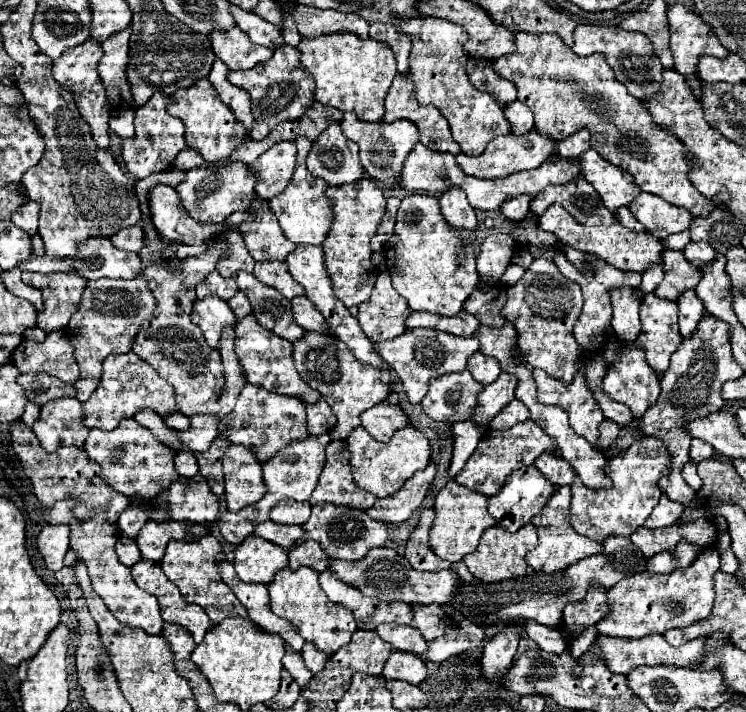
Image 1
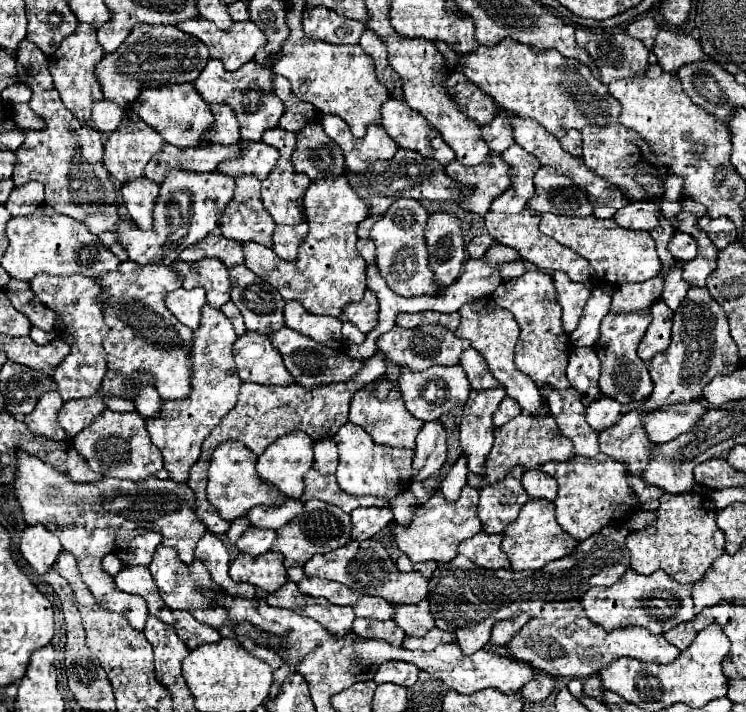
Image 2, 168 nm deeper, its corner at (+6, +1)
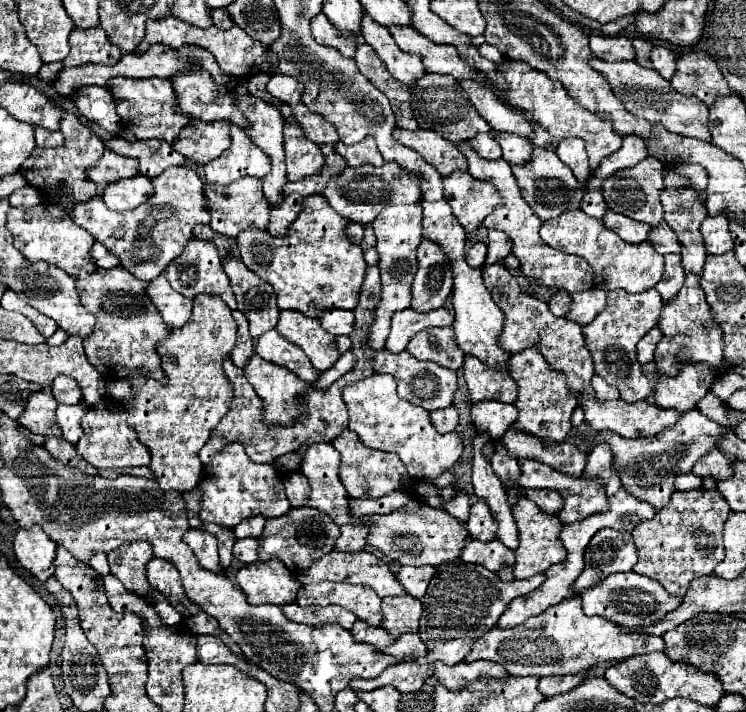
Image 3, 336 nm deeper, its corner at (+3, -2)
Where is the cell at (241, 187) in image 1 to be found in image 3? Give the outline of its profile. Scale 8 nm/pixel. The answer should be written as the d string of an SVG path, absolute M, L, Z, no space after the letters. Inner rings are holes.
M166 168L158 178L152 180L154 198L150 202L140 204L128 212L112 212L106 208L102 198L88 200L84 204L66 204L64 198L52 196L52 192L42 190L44 200L62 206L70 218L86 228L96 242L102 242L114 256L120 258L122 266L140 280L154 280L160 276L166 266L182 254L186 242L192 238L192 230L196 224L210 224L210 208L206 206L204 182L196 176L192 168Z

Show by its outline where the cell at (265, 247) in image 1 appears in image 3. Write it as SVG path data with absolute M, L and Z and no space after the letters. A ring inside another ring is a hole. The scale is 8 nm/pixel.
M246 176L228 186L206 184L206 196L210 202L210 212L212 212L210 226L214 232L236 238L242 230L248 230L248 228L266 230L268 220L270 220L270 204L262 196L262 180L260 178Z

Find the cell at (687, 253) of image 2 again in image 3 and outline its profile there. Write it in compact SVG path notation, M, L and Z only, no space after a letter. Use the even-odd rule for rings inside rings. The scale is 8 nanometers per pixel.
M660 224L658 228L652 228L648 240L654 244L654 250L658 254L680 254L682 252L682 244L678 242L676 234L666 226L666 224Z

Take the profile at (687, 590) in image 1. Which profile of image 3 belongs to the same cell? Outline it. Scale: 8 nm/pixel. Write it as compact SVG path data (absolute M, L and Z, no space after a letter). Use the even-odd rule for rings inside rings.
M624 572L624 574L610 574L600 584L588 588L582 596L582 610L588 616L602 616L610 622L616 622L620 626L626 626L630 630L642 630L654 626L654 622L660 622L666 618L668 612L676 610L682 604L682 598L666 594L666 588L652 578L640 576L636 572Z

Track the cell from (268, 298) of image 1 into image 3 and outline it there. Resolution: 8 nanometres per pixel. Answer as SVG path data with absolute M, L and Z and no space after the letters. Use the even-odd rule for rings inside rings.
M224 260L222 266L230 278L238 310L250 322L250 336L256 340L266 330L276 328L280 308L276 304L276 294L272 286L266 280L258 278L258 274L248 270L240 260Z

